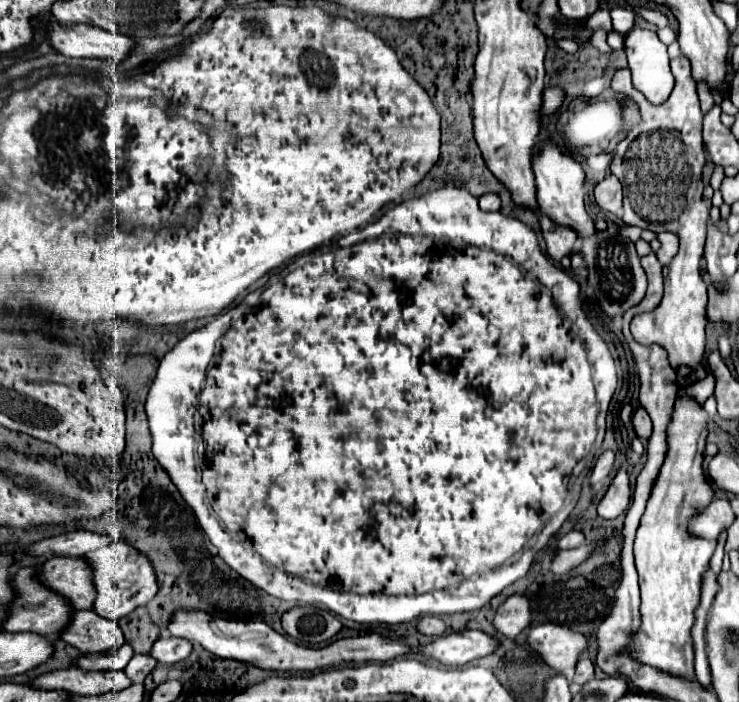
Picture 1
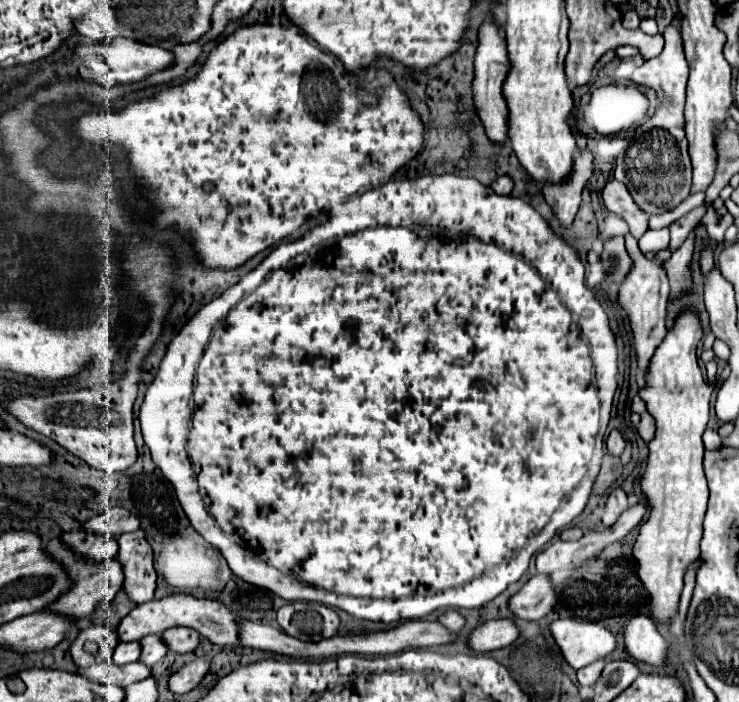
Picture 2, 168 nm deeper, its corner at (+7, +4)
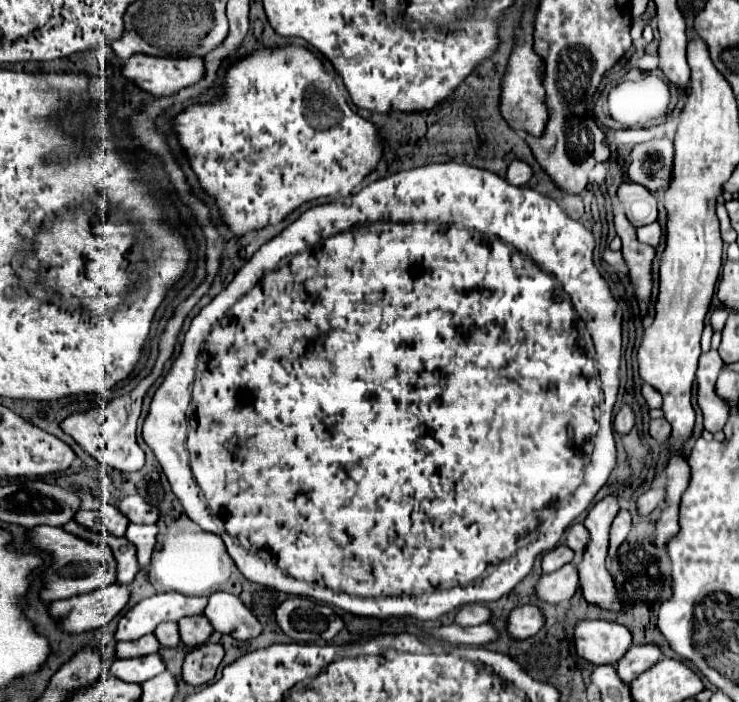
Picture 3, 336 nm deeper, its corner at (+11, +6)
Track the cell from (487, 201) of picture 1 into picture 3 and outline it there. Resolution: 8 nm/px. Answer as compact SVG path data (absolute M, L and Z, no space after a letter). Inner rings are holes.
M514 161L510 167L508 167L508 171L506 171L506 181L510 183L510 185L516 185L516 187L520 187L520 185L526 185L526 181L532 177L532 169L526 165L526 163L522 163L522 161Z

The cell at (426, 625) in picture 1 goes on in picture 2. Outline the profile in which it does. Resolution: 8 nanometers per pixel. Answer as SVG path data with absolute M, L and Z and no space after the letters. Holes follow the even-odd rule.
M448 611L448 613L440 615L440 617L438 617L438 621L440 621L444 627L448 627L450 631L460 631L460 629L466 625L464 615L462 615L462 613L458 613L458 611Z

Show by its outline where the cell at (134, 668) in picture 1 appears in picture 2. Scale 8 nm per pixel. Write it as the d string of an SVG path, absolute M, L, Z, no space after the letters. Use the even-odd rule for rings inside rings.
M148 635L142 639L142 655L140 655L140 661L148 667L152 667L154 663L158 663L164 655L168 653L168 647L166 643L162 641L160 635Z

